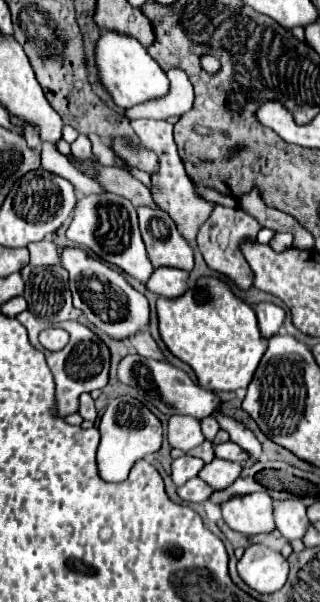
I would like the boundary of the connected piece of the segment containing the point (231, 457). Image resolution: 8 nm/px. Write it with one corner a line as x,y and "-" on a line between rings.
226,441
226,443
216,445
214,451
216,451
216,457
226,459
226,461
236,461
236,463
246,463
248,461
248,453
244,453
240,449
240,445
236,445
232,441

